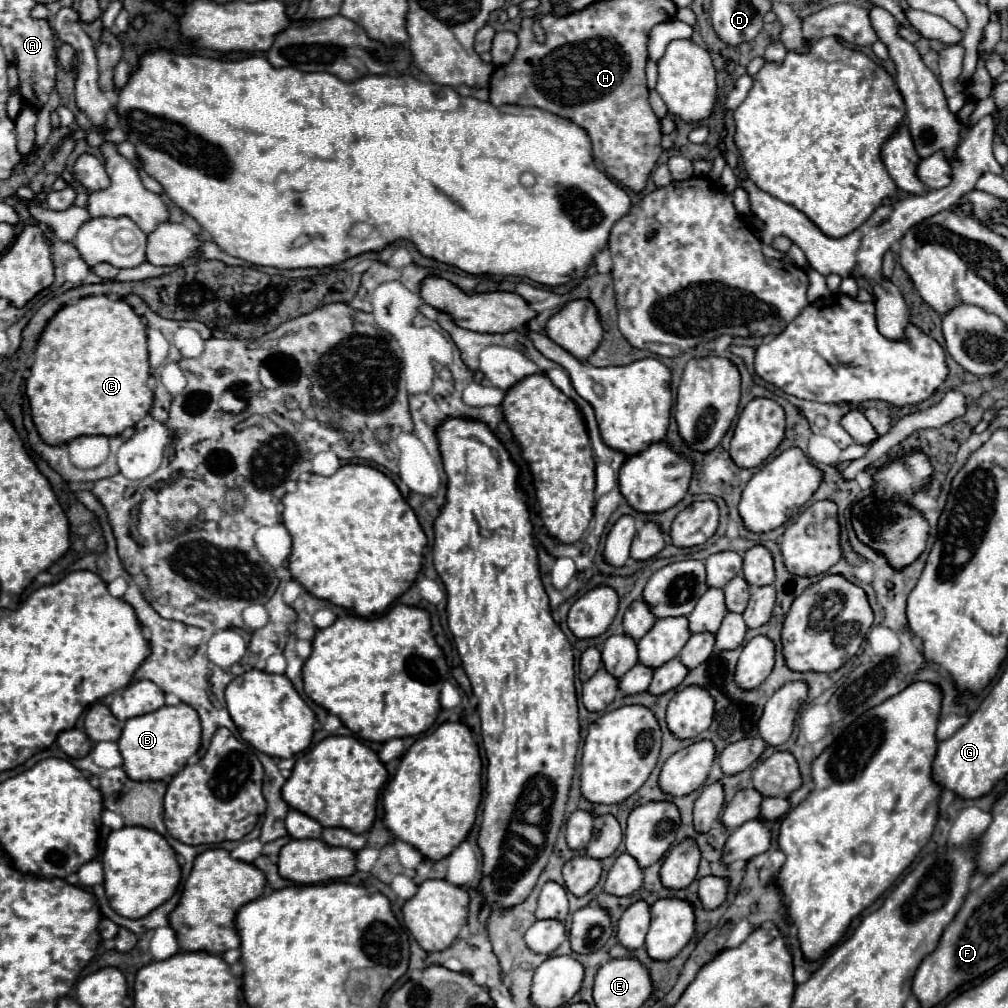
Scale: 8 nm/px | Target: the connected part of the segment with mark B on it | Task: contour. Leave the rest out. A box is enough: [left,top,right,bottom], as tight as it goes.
[117,703,201,781]

